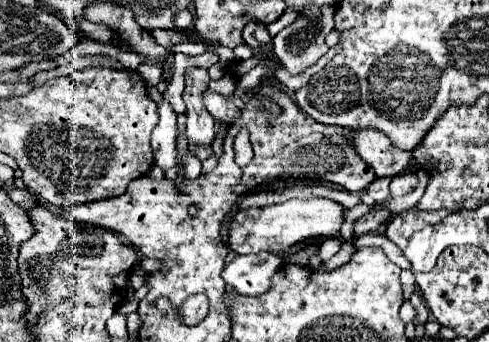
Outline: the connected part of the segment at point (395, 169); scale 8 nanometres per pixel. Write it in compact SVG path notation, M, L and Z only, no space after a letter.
M344 127L344 137L350 141L354 151L374 169L376 177L400 175L412 165L412 151L402 151L378 129L350 129Z

